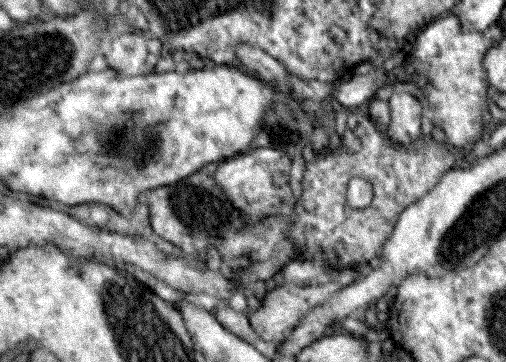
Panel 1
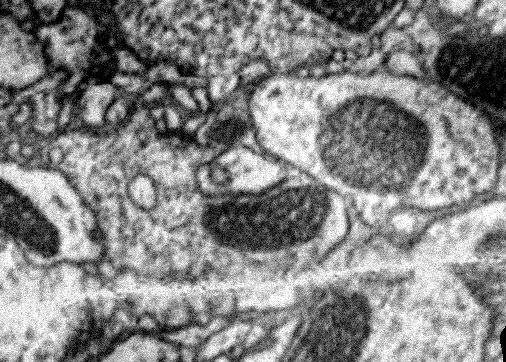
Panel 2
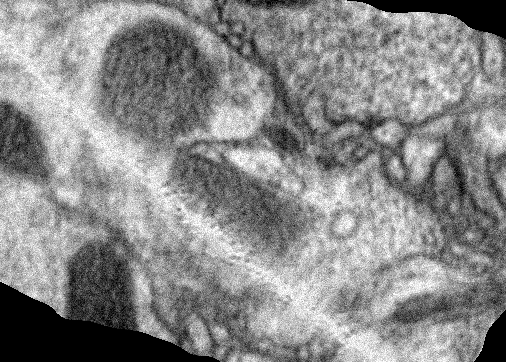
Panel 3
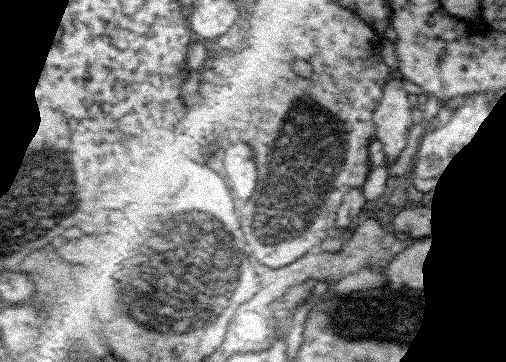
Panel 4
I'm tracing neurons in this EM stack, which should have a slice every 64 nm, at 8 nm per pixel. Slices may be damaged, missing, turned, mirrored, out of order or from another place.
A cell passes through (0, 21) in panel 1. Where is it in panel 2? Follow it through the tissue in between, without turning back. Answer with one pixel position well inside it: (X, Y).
(504, 25)

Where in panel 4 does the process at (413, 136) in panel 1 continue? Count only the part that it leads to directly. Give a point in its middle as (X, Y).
(211, 16)

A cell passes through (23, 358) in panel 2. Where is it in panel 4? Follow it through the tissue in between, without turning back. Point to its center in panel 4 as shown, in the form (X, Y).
(437, 50)

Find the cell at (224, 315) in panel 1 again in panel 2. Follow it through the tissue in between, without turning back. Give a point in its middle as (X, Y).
(227, 339)

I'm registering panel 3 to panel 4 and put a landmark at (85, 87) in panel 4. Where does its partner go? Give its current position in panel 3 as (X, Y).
(369, 19)

